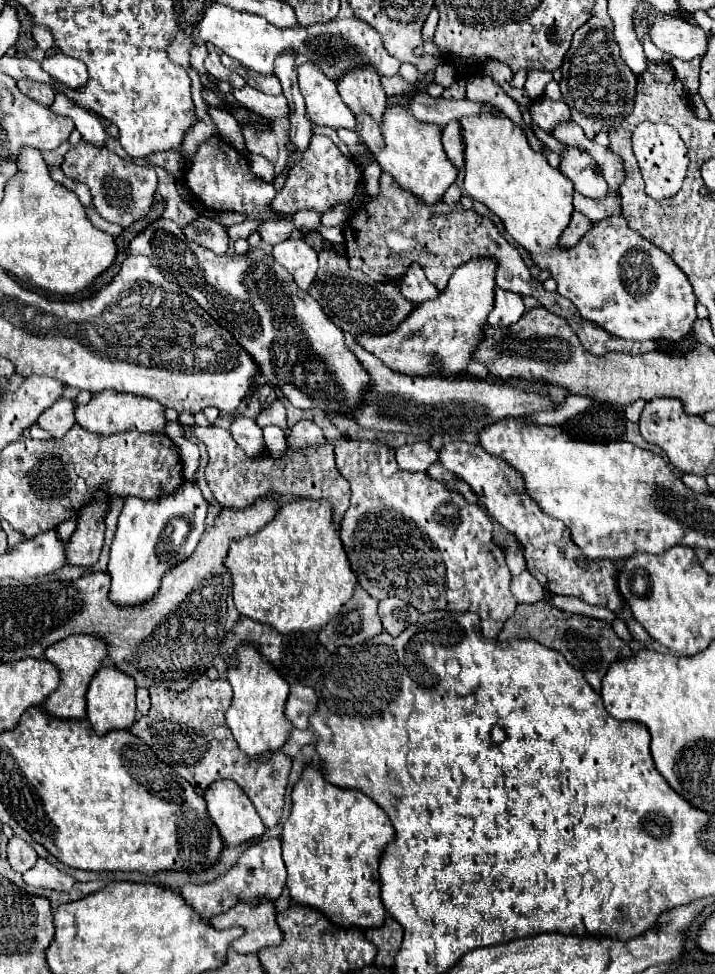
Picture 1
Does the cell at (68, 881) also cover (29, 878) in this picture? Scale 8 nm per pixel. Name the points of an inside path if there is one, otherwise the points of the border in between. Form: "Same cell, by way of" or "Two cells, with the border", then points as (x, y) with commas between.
Same cell, by way of (48, 878)

